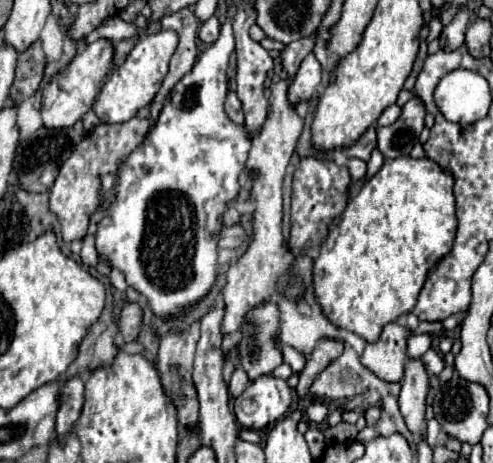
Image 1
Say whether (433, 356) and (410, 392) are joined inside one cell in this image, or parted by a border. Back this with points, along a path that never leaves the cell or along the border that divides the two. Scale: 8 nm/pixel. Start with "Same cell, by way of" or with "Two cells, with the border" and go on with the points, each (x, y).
Two cells, with the border (421, 357), (423, 363), (425, 364), (425, 367), (427, 368), (427, 374), (430, 379)

